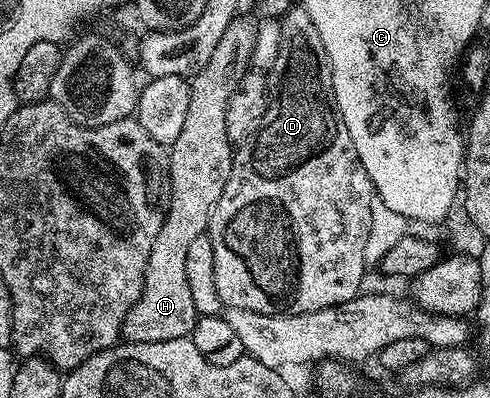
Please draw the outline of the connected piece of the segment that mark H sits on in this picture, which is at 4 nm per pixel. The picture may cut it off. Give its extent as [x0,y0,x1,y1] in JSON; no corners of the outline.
[122,16,255,342]

